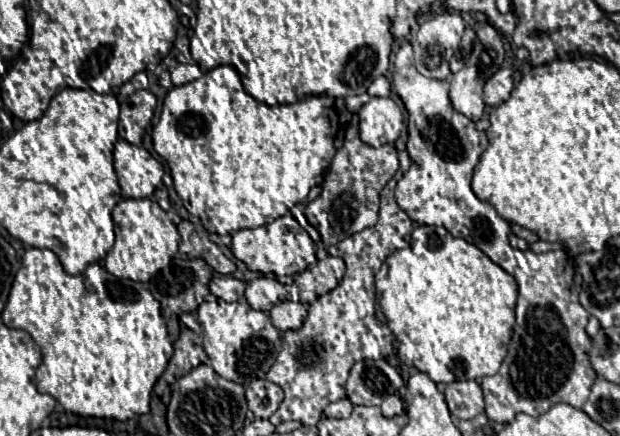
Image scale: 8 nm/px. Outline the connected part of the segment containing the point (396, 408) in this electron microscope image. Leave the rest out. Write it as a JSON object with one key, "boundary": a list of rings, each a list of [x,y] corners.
{"boundary":[[[387,396],[385,402],[383,402],[383,410],[385,410],[385,416],[397,416],[403,412],[403,404],[401,404],[401,398],[399,396]]]}

